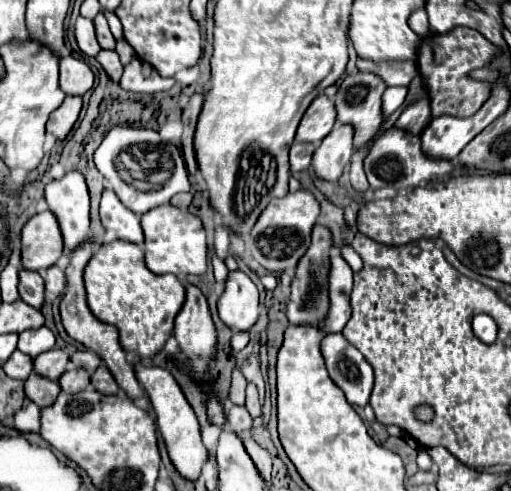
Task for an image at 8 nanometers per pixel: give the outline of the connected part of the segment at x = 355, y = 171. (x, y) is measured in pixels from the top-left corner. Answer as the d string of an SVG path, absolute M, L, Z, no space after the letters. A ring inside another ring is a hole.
M355 153L349 167L349 182L359 191L371 189L365 171L363 171L363 153Z

